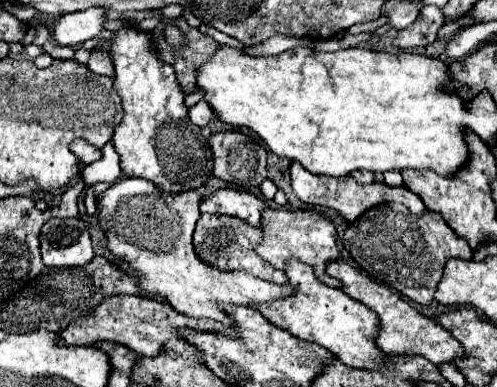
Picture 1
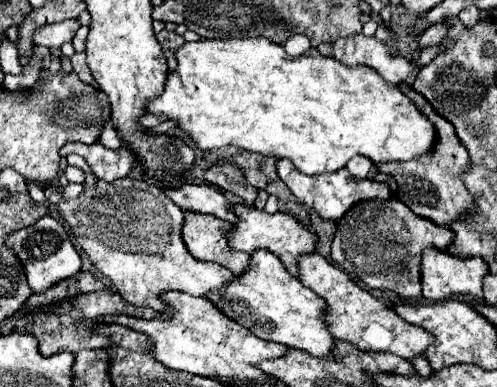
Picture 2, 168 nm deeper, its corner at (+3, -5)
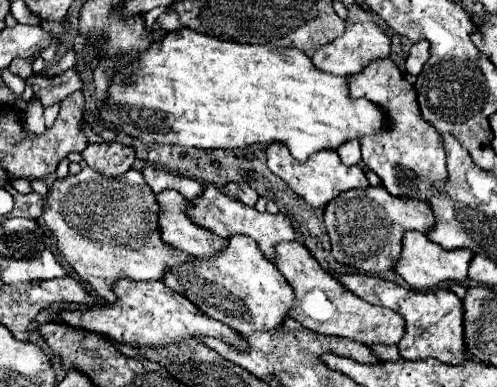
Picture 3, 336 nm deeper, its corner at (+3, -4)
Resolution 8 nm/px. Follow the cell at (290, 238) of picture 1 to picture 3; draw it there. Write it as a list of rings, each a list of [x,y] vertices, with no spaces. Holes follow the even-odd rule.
[[[206,185],[204,187],[204,195],[200,195],[200,199],[192,199],[190,201],[190,209],[186,211],[188,217],[198,223],[200,227],[228,239],[236,233],[244,233],[248,237],[252,237],[258,245],[258,249],[264,253],[266,259],[274,261],[274,245],[282,243],[282,241],[292,241],[294,239],[294,229],[290,225],[290,219],[284,213],[278,215],[270,215],[270,213],[258,213],[254,207],[248,207],[228,195],[224,195],[218,187],[214,185]]]

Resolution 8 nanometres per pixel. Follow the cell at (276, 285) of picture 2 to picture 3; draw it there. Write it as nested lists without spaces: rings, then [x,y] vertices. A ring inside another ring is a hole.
[[[232,235],[228,245],[208,259],[196,257],[180,267],[172,267],[170,275],[164,277],[162,283],[192,301],[204,315],[246,335],[278,329],[294,303],[294,293],[288,281],[274,263],[264,259],[248,235]]]

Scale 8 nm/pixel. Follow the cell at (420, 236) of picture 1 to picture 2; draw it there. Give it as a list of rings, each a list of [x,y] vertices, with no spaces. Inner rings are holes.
[[[390,198],[388,202],[384,200],[364,200],[354,204],[340,220],[338,220],[338,230],[332,242],[332,260],[338,262],[348,274],[360,278],[368,288],[378,288],[378,290],[390,290],[394,292],[400,300],[404,302],[416,302],[422,298],[422,288],[420,288],[420,254],[424,248],[440,248],[442,252],[448,252],[454,232],[450,228],[438,226],[428,218],[416,216],[406,204],[402,204],[398,198]]]

